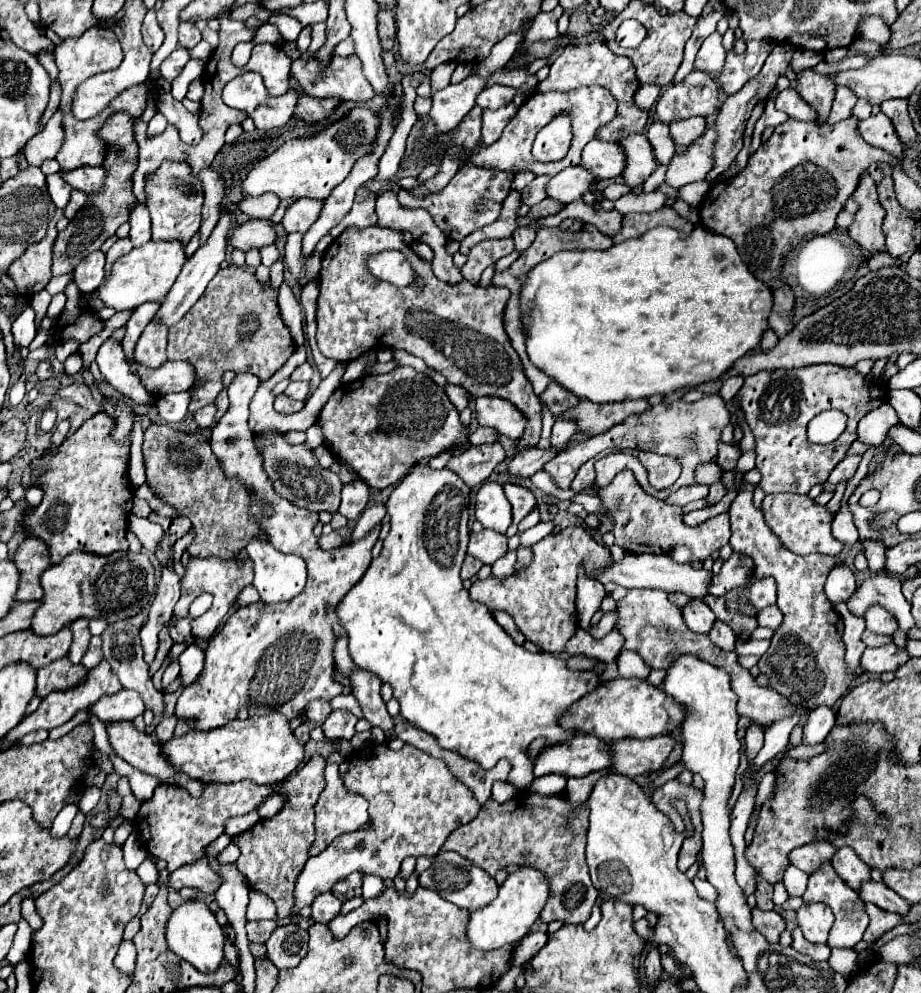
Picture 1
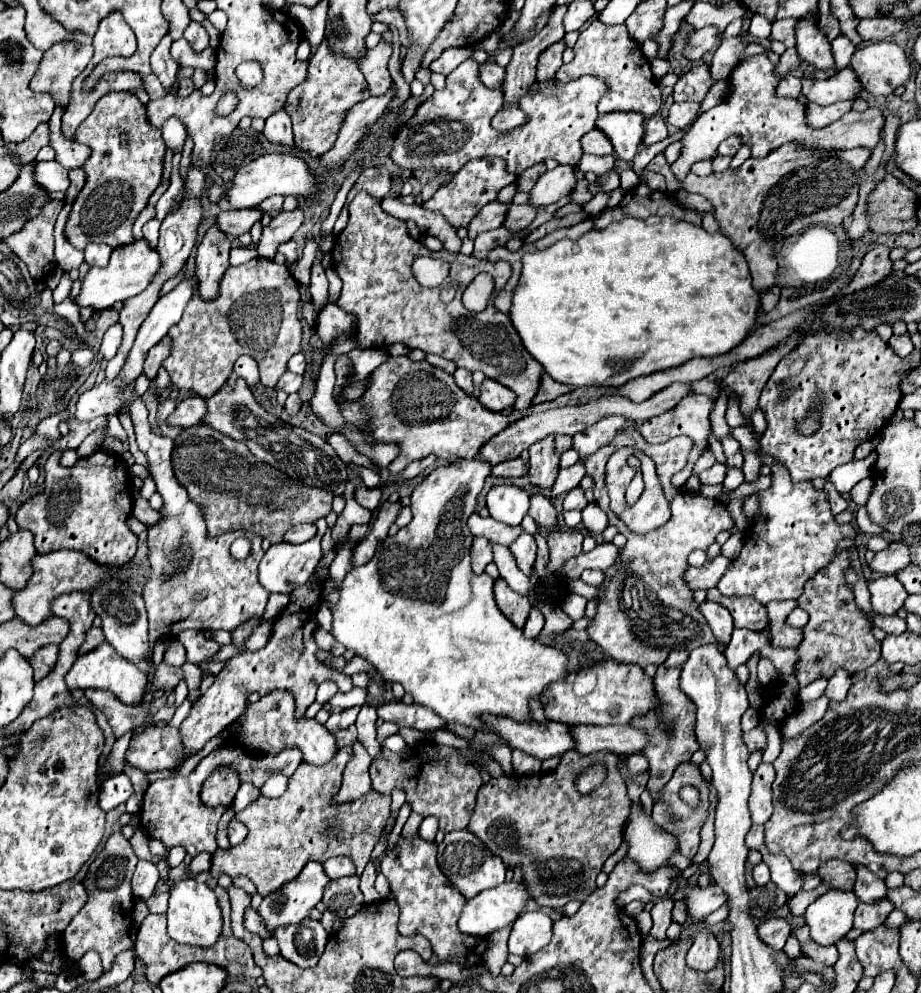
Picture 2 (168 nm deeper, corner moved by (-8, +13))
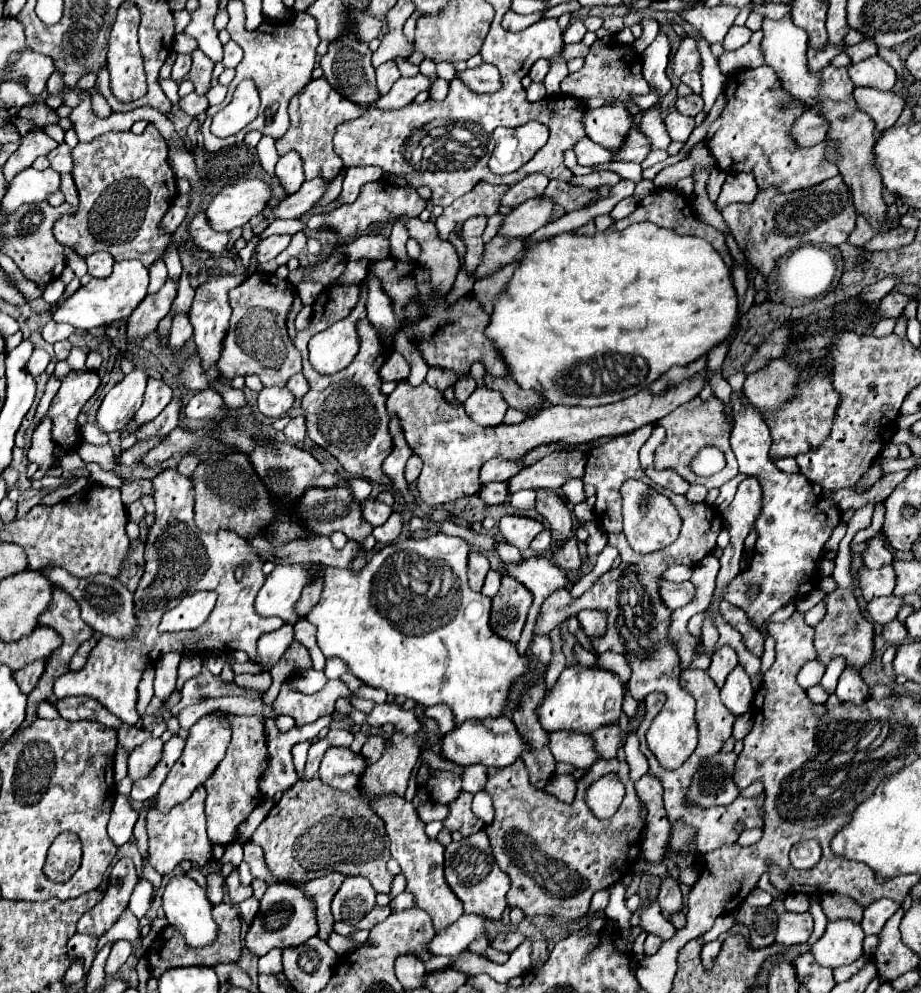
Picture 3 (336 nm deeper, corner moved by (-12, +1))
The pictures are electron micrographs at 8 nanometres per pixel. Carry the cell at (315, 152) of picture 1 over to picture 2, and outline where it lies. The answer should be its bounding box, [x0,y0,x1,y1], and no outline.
[226,153,316,209]

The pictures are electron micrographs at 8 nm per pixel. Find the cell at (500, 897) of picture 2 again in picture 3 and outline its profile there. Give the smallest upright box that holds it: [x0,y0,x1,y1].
[428,913,488,955]

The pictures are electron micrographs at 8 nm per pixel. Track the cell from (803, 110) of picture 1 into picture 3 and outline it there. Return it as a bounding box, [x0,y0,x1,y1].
[852,87,904,133]

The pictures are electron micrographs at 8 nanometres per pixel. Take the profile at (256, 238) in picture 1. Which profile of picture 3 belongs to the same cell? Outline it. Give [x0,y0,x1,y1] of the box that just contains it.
[190,213,228,255]

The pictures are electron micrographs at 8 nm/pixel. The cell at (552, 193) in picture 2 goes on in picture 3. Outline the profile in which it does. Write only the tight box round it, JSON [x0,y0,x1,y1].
[498,195,554,239]

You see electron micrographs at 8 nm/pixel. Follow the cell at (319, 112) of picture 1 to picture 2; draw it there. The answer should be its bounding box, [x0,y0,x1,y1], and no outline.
[286,41,370,157]

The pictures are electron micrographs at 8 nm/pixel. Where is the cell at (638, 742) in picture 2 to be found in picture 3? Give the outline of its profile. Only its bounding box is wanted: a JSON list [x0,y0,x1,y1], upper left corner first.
[550,733,600,769]

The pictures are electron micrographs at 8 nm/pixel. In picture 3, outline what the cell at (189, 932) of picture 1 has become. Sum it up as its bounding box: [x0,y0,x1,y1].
[162,873,218,949]

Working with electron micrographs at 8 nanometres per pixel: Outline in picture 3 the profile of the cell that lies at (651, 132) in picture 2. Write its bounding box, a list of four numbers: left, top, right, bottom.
[614,129,650,163]

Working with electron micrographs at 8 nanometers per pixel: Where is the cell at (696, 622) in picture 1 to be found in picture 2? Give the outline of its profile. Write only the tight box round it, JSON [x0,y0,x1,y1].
[700,601,734,645]

